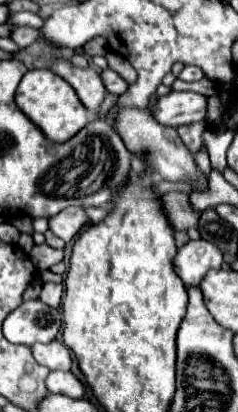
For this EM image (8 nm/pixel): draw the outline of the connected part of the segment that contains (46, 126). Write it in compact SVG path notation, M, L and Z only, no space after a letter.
M32 69L22 77L16 91L16 105L20 107L20 111L24 111L24 115L30 121L42 127L46 139L54 143L64 143L66 139L72 139L72 135L84 129L86 123L90 121L90 115L80 103L74 89L50 69Z

